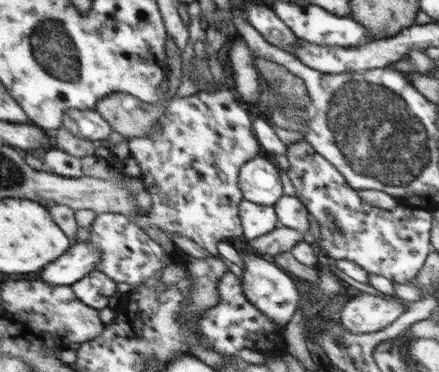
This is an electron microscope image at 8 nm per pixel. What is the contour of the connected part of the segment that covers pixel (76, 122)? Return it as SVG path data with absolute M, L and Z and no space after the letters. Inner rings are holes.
M69 108L62 117L61 126L78 138L87 138L94 142L107 139L113 131L96 109Z

